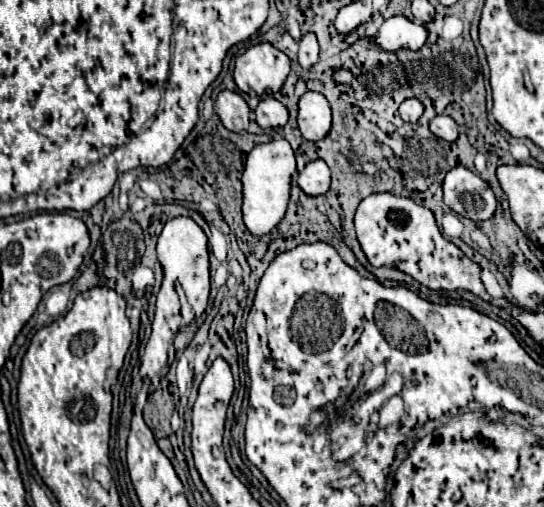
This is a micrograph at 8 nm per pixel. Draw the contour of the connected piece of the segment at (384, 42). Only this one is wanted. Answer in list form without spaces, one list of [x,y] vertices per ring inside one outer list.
[[[390,16],[384,18],[374,30],[370,30],[368,36],[372,36],[376,48],[386,52],[418,52],[428,40],[428,28],[424,24],[408,20],[406,16]]]

